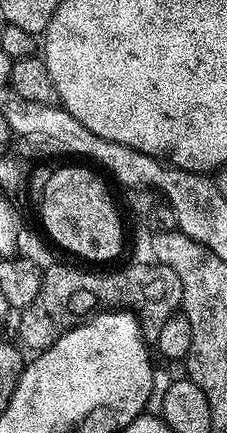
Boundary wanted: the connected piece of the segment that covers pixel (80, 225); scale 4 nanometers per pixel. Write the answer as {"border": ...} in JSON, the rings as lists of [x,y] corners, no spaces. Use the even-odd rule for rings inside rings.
{"border":[[[68,164],[50,174],[50,182],[38,201],[40,224],[45,234],[70,255],[81,256],[84,260],[112,260],[124,248],[124,224],[104,185],[105,177],[88,168]]]}

